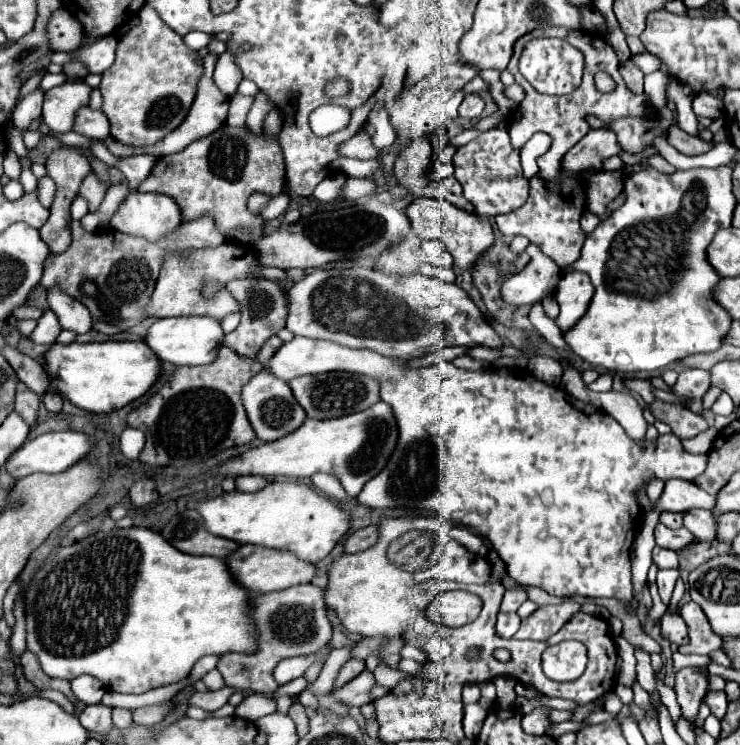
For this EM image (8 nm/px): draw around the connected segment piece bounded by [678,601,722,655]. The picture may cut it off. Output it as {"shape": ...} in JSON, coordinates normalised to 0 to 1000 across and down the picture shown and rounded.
{"shape":[[[932,807],[919,817],[919,826],[924,828],[927,839],[930,839],[930,852],[932,852],[932,866],[919,868],[919,877],[946,877],[946,879],[957,879],[959,874],[973,871],[976,858],[970,858],[970,852],[965,852],[965,847],[959,847],[959,836],[954,831],[954,826],[949,823],[949,815],[943,815],[943,809]]]}

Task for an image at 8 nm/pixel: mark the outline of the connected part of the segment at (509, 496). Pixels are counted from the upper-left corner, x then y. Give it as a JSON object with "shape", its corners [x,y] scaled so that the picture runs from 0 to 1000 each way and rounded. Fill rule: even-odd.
{"shape":[[[397,452],[392,460],[384,460],[376,474],[365,482],[359,490],[368,495],[368,501],[384,511],[395,511],[397,506],[416,503],[416,501],[441,501],[441,498],[468,498],[473,501],[492,501],[514,514],[514,536],[519,541],[527,541],[532,549],[532,557],[538,562],[538,576],[541,576],[541,589],[538,597],[519,627],[505,643],[500,643],[489,662],[484,664],[484,672],[497,681],[557,681],[557,683],[581,683],[597,691],[603,699],[624,702],[630,707],[638,707],[643,715],[657,721],[668,740],[678,745],[676,750],[684,756],[684,766],[692,777],[708,785],[722,785],[743,799],[759,801],[759,799],[795,799],[795,801],[830,801],[841,807],[854,804],[854,780],[851,780],[851,734],[857,729],[857,715],[865,710],[865,691],[868,683],[862,678],[862,659],[870,656],[878,643],[924,643],[924,646],[938,646],[943,638],[951,635],[954,630],[954,611],[935,611],[924,605],[919,589],[911,581],[892,584],[886,595],[878,592],[854,592],[846,579],[841,579],[841,570],[819,557],[819,552],[803,546],[800,541],[789,541],[784,536],[770,536],[759,519],[741,517],[730,509],[724,509],[714,495],[703,493],[678,493],[678,495],[651,495],[651,498],[627,498],[614,493],[608,485],[595,485],[589,490],[578,493],[565,493],[565,495],[551,495],[549,485],[543,482],[522,482],[519,477],[511,477],[508,471],[495,471],[495,468],[473,468],[462,466],[459,460],[451,458],[430,458],[430,455],[416,455],[416,452]]]}

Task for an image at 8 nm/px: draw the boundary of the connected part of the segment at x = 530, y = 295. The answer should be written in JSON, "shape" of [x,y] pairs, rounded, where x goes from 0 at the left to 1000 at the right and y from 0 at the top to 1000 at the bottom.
{"shape":[[[714,332],[716,353],[695,372],[689,372],[678,385],[678,399],[689,409],[719,409],[738,399],[741,391],[749,391],[754,383],[754,372],[759,372],[762,361],[754,358],[743,345],[732,337]]]}

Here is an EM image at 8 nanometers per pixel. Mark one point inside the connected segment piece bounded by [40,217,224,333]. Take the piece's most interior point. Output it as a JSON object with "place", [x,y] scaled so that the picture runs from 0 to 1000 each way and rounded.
{"place":[153,368]}

